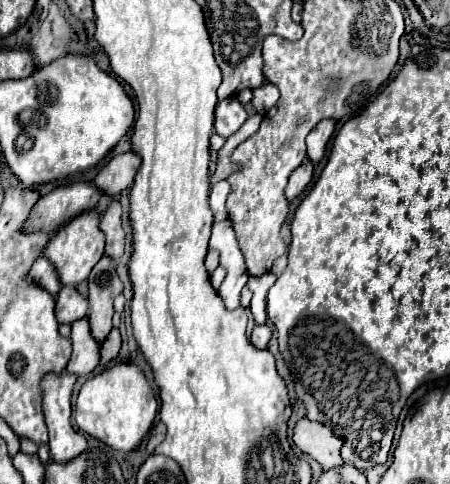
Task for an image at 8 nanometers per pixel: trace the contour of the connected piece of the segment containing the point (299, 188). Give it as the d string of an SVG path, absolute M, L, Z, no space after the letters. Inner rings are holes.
M304 159L304 163L288 179L286 199L292 201L294 197L298 197L306 189L306 185L312 181L312 175L314 175L314 165L310 163L310 159Z

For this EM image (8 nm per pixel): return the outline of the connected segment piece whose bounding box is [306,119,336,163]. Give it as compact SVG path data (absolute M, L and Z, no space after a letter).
M324 119L324 121L320 121L320 123L312 129L312 133L308 135L308 139L306 139L308 157L310 157L314 163L318 163L318 161L324 157L326 145L328 145L334 129L336 129L336 121L334 121L334 119Z

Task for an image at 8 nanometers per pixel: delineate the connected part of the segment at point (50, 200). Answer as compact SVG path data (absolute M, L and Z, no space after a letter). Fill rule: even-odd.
M72 183L64 187L56 187L48 195L40 197L40 201L30 211L30 217L22 225L22 233L46 233L52 237L60 227L64 227L70 219L90 211L96 207L102 193L88 183Z

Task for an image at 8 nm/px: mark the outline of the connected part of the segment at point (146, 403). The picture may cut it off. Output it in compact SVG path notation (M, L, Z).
M118 363L86 381L76 399L74 419L80 431L106 443L114 451L136 449L150 431L158 411L158 401L142 369L134 363Z

